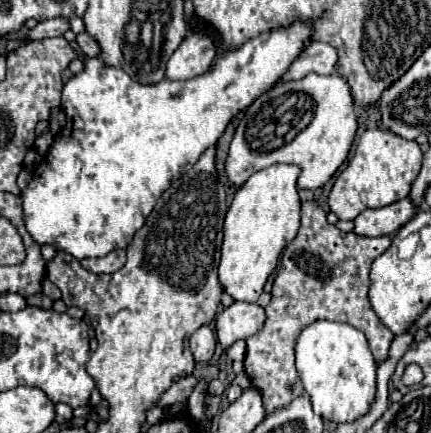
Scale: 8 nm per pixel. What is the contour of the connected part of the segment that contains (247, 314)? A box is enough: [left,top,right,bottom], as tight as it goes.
[217,302,265,348]

